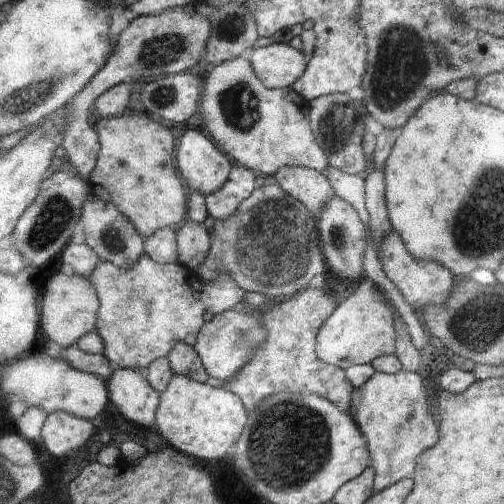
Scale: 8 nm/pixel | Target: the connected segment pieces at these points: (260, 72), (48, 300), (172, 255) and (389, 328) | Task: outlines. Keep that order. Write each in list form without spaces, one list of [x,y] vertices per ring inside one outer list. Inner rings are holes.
[[[287,43],[252,48],[247,57],[258,80],[269,89],[288,89],[306,66],[304,56]]]
[[[57,272],[45,282],[46,292],[43,296],[43,330],[47,339],[54,340],[63,348],[79,345],[84,336],[97,330],[98,314],[102,305],[96,286],[89,277]]]
[[[166,226],[145,237],[145,249],[154,260],[164,264],[179,264],[180,251],[178,233],[174,228]]]
[[[364,276],[352,288],[348,297],[341,302],[317,334],[317,356],[326,364],[347,369],[352,365],[371,364],[379,356],[392,356],[397,348],[398,318],[393,306]]]

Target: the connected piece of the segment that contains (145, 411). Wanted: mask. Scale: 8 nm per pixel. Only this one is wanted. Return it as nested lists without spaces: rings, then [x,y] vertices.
[[[120,368],[108,383],[111,400],[126,419],[148,428],[157,424],[162,393],[154,388],[145,372]]]

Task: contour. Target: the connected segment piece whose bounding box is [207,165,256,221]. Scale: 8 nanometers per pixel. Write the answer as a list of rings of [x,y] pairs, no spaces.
[[[236,165],[226,186],[207,197],[211,216],[218,221],[236,215],[242,203],[253,194],[256,188],[254,180],[253,170],[248,170],[244,165]]]

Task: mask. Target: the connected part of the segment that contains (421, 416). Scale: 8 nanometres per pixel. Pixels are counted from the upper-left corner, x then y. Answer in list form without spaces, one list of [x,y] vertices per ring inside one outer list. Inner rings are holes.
[[[400,369],[396,374],[386,374],[375,371],[358,392],[360,398],[353,410],[354,420],[369,441],[373,459],[370,466],[375,472],[372,492],[376,494],[406,476],[412,476],[422,450],[438,442],[438,424],[430,410],[422,376],[416,372]]]

